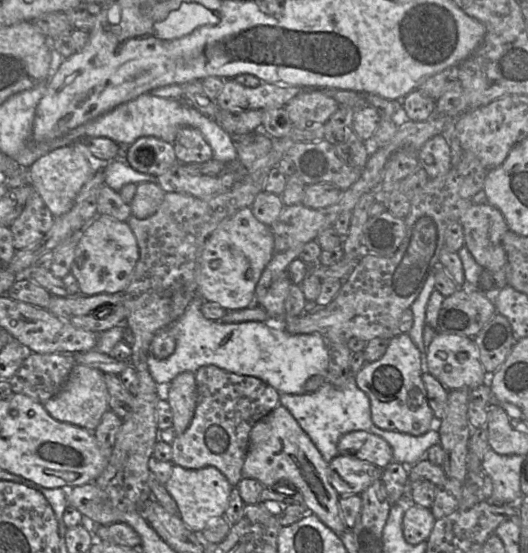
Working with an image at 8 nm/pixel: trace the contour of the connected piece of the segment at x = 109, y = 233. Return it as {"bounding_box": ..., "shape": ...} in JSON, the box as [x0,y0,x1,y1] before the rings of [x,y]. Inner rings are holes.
{"bounding_box":[70,215,138,295],"shape":[[[97,215],[83,230],[75,248],[70,273],[76,279],[82,295],[121,294],[130,283],[138,258],[136,238],[126,221]]]}

